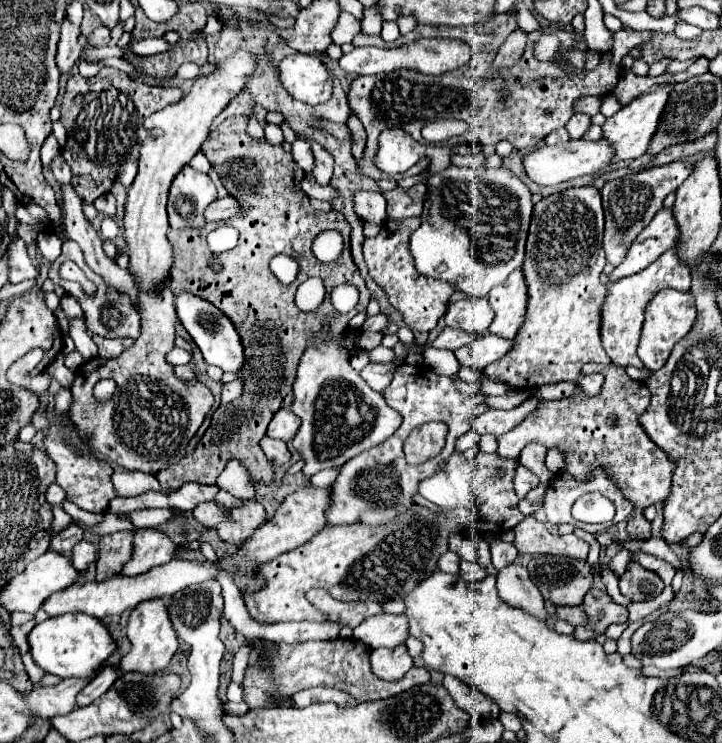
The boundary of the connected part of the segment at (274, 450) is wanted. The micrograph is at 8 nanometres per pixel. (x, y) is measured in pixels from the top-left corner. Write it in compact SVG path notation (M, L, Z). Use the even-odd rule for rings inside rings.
M263 437L261 449L263 449L265 457L267 457L271 463L275 463L275 465L285 465L285 463L291 461L291 453L289 453L285 441L271 439L271 437Z

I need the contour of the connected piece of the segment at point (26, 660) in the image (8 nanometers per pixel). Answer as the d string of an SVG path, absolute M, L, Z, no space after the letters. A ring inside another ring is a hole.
M22 655L22 661L31 682L39 684L46 672L33 662L31 655Z

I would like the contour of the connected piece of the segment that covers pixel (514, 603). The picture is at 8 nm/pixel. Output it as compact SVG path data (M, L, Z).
M507 565L505 569L501 569L497 575L497 591L507 605L529 613L539 621L547 621L545 599L529 579L525 567Z

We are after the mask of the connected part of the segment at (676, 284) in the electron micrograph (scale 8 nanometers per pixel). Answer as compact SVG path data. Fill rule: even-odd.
M677 247L665 251L657 261L653 261L643 271L639 271L631 277L623 277L621 281L615 281L609 287L609 297L603 305L603 329L601 329L603 347L605 347L607 355L611 357L611 361L621 367L635 365L641 369L643 363L637 357L637 345L639 345L639 337L641 337L641 329L643 329L643 321L645 321L647 303L663 289L689 291L689 287L691 287L691 269L687 267L687 263L679 261Z

